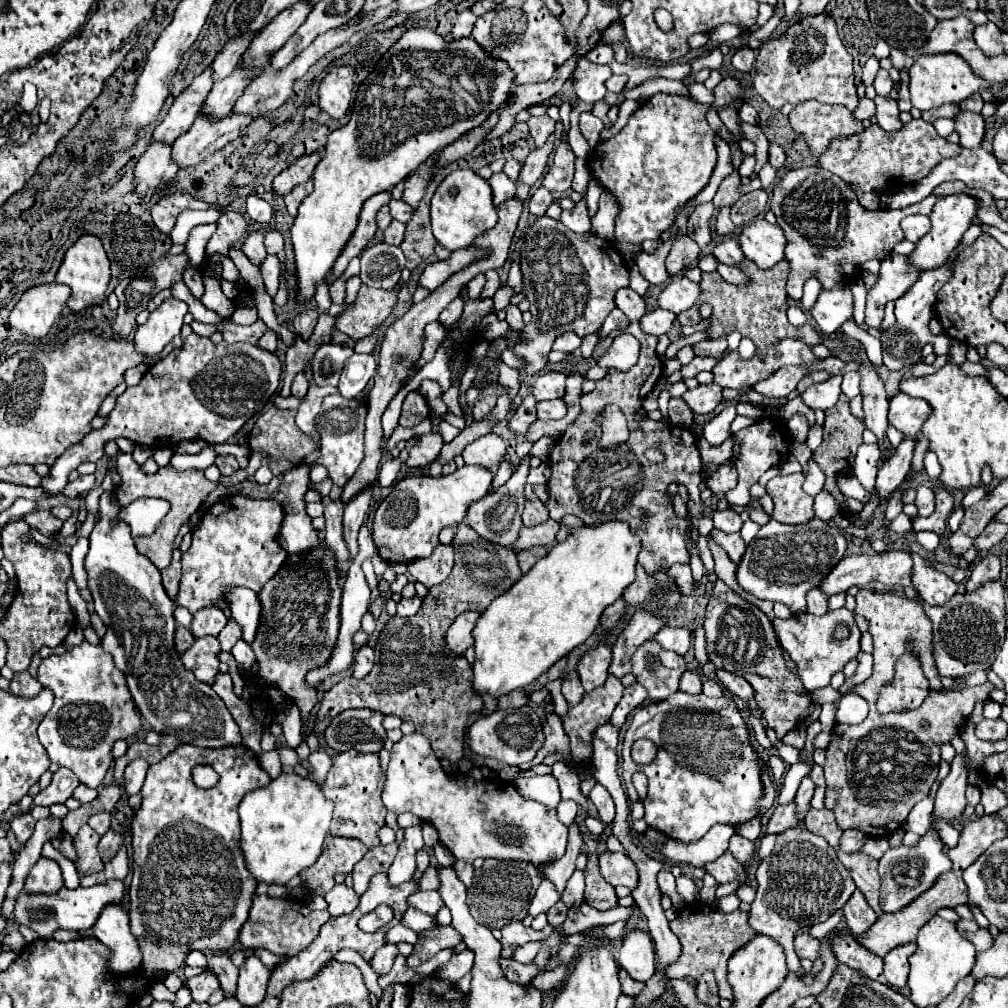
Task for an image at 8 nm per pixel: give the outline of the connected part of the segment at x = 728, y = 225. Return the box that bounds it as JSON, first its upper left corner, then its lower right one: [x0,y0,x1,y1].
[716,206,736,236]

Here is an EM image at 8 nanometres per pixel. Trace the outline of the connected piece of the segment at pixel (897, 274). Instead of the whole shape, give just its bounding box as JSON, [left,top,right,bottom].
[866,254,918,328]

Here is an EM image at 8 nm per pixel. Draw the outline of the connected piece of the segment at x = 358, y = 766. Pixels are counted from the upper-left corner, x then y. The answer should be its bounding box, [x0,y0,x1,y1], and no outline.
[322,752,386,848]

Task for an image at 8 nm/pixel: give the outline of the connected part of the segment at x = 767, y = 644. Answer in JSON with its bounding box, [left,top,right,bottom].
[704,580,810,740]

